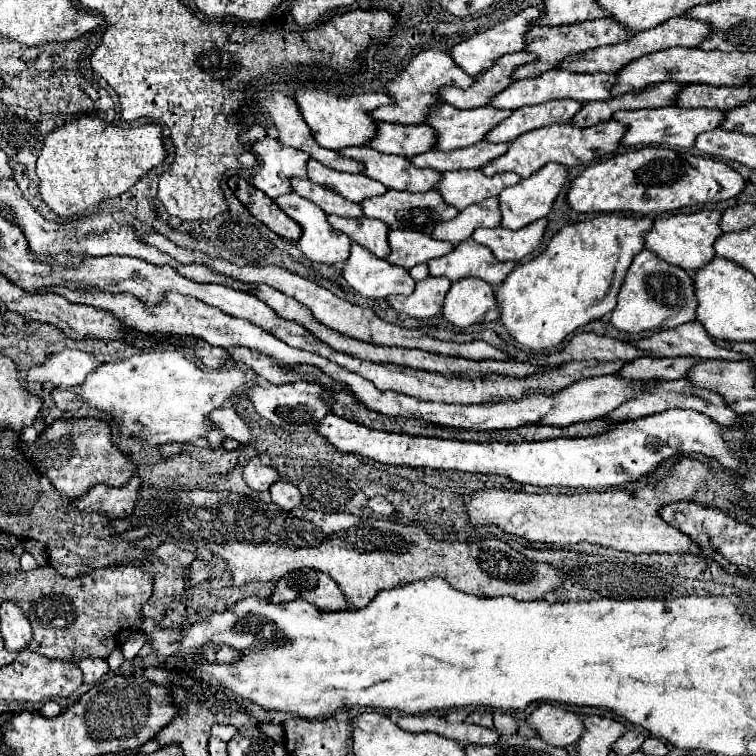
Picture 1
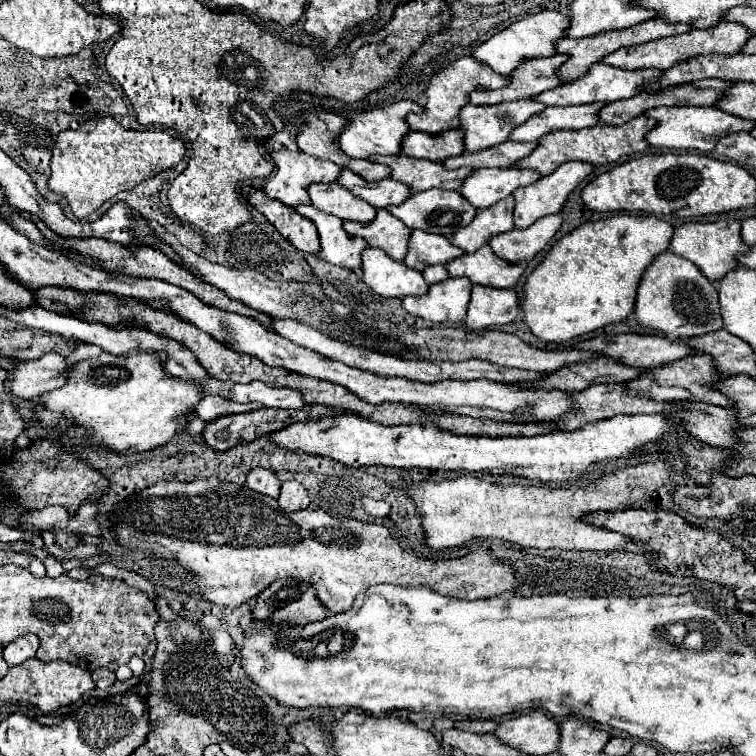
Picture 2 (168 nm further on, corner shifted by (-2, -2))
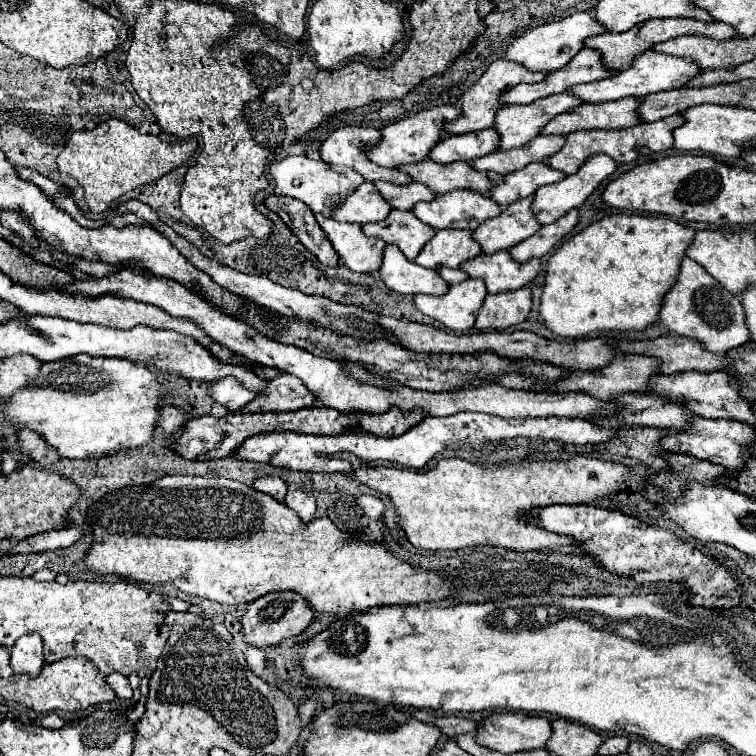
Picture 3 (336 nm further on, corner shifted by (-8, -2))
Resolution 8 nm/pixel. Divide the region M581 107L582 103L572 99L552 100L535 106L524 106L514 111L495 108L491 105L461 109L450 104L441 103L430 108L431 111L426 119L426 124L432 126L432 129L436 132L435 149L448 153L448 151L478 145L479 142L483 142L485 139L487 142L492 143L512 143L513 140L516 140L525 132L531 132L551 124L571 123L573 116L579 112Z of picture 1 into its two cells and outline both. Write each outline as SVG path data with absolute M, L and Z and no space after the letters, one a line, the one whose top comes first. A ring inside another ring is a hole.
M572 99L552 100L535 106L524 106L514 110L508 118L496 125L485 138L492 143L512 143L525 132L551 124L571 123L582 103Z
M446 103L438 104L430 109L426 124L427 126L432 126L432 129L436 132L437 141L435 149L443 150L444 153L478 145L479 142L485 140L490 130L493 130L505 118L511 116L513 112L510 109L495 108L495 106L491 105L480 108L461 109Z

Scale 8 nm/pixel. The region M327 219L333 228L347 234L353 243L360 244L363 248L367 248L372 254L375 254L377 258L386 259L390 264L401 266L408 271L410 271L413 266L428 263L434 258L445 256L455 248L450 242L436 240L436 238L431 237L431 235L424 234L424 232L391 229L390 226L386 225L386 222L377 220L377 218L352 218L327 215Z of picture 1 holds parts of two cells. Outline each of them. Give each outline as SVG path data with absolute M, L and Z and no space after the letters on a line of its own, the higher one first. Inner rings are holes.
M327 215L328 223L344 232L355 244L360 244L375 254L377 258L385 259L391 253L388 241L391 227L377 218L352 218Z
M391 229L388 241L391 253L385 259L390 264L401 266L408 271L413 266L445 256L455 248L450 242L436 240L417 230Z

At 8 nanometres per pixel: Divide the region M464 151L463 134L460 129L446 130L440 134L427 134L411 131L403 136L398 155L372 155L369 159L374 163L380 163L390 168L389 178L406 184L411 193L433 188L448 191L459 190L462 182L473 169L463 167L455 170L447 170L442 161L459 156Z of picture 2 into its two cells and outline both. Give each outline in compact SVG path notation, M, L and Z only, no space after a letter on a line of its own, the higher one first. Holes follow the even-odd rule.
M460 129L446 130L440 134L411 131L403 136L400 153L403 156L441 162L459 156L464 151Z
M402 153L393 156L372 155L369 159L390 168L389 178L406 184L411 193L433 188L457 191L473 171L467 167L447 170L441 162L411 158Z

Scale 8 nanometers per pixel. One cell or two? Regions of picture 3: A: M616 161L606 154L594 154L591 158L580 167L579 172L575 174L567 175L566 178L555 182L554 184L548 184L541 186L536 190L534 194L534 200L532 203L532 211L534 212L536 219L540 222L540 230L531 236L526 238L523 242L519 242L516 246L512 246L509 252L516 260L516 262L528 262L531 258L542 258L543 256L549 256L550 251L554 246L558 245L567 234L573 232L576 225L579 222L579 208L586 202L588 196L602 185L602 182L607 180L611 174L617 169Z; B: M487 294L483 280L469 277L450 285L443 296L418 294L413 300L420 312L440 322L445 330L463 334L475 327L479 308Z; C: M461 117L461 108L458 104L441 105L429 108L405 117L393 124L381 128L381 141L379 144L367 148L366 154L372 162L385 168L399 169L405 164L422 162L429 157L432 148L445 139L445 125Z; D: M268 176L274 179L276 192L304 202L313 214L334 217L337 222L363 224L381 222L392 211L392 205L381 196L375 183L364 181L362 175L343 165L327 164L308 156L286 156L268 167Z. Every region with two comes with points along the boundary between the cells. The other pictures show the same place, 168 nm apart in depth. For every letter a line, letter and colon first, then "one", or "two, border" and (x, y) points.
A: two, border (578, 209), (568, 210), (555, 221), (541, 225)
B: one
C: one
D: two, border (365, 181), (360, 183), (334, 209), (332, 212), (333, 216)

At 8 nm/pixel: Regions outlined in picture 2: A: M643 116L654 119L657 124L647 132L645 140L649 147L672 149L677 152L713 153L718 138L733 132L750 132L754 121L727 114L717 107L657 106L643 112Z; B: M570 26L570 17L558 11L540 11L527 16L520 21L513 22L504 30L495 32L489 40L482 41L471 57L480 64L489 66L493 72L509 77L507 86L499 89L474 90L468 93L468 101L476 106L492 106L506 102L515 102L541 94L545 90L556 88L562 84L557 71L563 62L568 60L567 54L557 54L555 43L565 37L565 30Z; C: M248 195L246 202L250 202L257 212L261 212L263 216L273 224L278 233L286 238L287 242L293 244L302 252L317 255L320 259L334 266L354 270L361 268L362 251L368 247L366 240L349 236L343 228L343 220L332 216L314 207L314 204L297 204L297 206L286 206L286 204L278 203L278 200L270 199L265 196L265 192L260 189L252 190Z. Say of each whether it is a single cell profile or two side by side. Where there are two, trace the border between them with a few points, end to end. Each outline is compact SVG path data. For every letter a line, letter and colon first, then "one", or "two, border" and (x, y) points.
A: one
B: two, border (556, 54), (530, 57), (523, 60), (509, 76)
C: two, border (293, 206), (299, 214), (314, 224), (319, 243), (317, 254)

